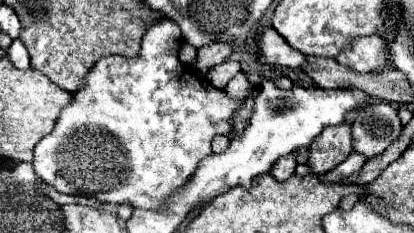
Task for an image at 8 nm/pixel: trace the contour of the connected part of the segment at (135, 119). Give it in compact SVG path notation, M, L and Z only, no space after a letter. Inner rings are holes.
M158 20L148 26L136 58L100 58L86 76L84 88L74 94L74 102L60 112L54 130L36 144L34 172L64 194L82 194L114 204L128 202L142 210L162 210L172 192L188 184L200 160L212 154L212 138L230 134L230 118L244 102L224 96L224 90L212 88L212 84L194 76L192 68L184 68L178 60L180 46L178 24Z

